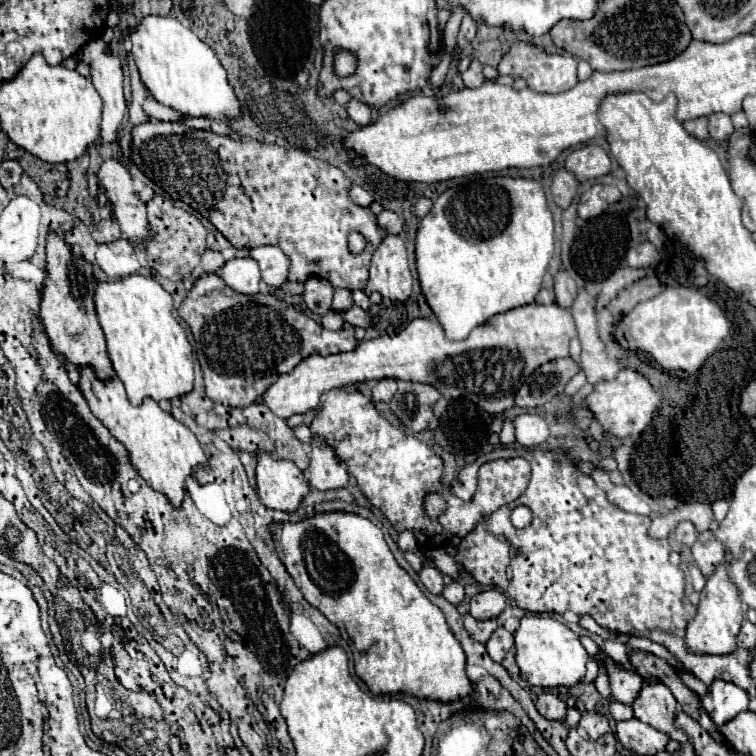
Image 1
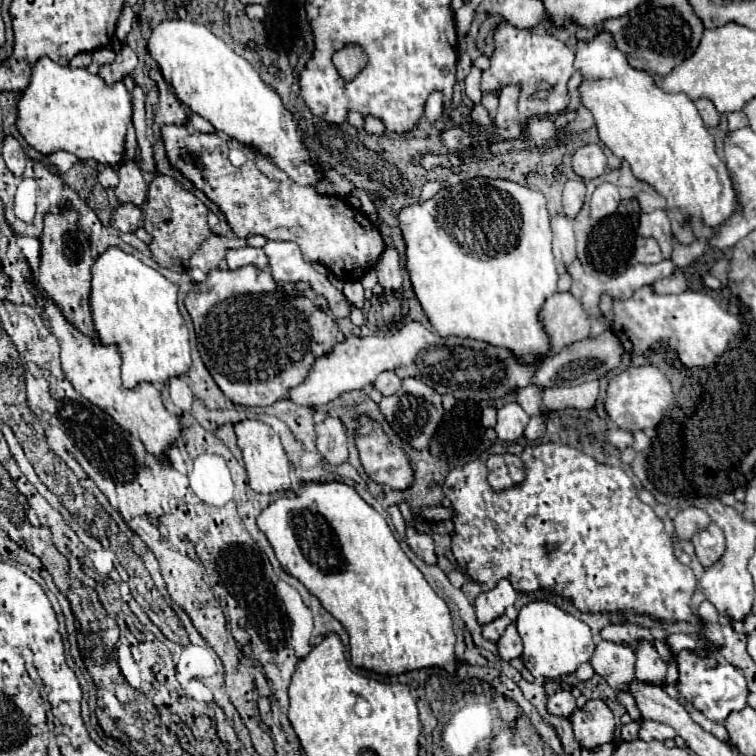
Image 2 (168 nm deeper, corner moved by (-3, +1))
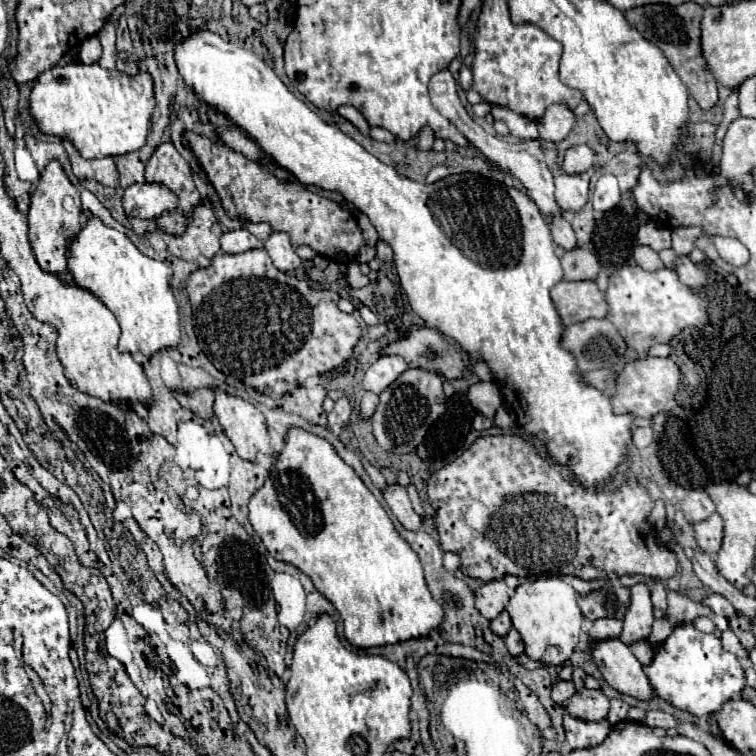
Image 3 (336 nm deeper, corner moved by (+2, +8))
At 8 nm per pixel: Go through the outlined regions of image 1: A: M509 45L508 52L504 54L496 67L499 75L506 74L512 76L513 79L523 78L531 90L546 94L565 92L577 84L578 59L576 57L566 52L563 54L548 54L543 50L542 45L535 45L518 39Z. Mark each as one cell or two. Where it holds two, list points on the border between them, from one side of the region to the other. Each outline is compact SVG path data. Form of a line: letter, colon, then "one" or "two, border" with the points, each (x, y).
A: one

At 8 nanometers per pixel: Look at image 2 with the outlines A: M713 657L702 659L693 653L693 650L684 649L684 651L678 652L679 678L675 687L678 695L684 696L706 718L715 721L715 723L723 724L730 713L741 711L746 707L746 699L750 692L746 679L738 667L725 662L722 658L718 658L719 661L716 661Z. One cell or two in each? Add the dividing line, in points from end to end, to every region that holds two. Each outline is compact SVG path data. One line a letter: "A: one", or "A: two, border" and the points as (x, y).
A: one

